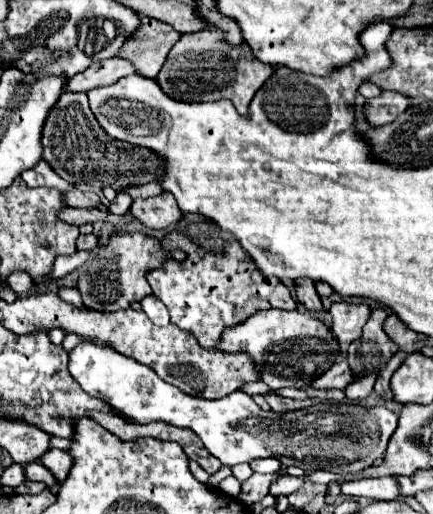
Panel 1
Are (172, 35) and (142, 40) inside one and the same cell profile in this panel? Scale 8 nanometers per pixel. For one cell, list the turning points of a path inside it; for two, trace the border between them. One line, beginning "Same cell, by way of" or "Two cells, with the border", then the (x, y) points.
Same cell, by way of (156, 40)

